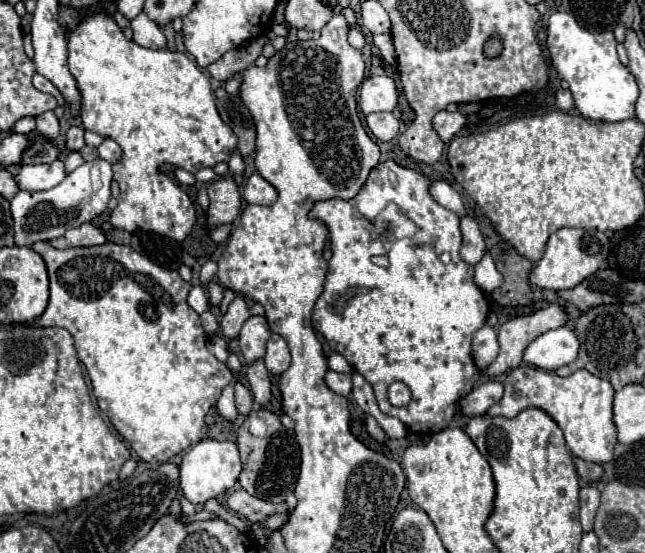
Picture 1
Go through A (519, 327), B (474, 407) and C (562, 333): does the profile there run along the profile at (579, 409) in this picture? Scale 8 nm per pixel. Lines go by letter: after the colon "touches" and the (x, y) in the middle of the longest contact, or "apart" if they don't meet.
A: touches (515, 368)
B: touches (497, 400)
C: touches (537, 367)

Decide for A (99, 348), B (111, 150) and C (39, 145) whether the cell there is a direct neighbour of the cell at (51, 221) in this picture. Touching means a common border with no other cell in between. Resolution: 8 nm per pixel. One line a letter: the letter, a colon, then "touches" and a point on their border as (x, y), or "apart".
A: touches (40, 240)
B: touches (105, 160)
C: apart

